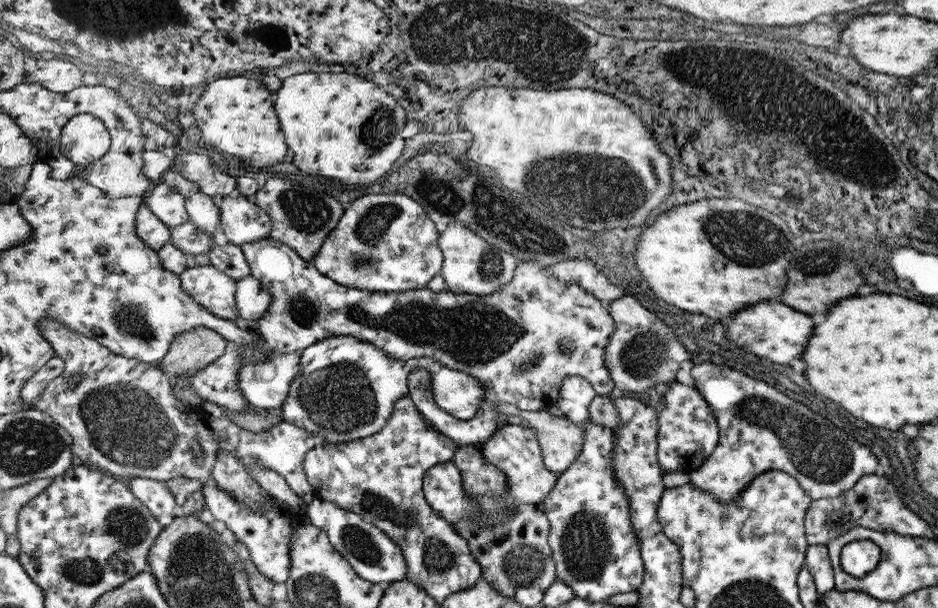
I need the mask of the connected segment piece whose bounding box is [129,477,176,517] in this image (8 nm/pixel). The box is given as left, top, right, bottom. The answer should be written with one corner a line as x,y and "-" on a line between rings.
134,478
130,480
129,487
133,494
149,507
154,517
171,514
171,508
176,504
173,495
167,491
164,481

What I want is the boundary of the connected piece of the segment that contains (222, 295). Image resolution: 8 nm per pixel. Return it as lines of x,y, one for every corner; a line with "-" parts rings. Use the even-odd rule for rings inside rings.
211,264
187,267
177,278
181,290
191,295
201,308
223,320
237,320
236,280
228,278

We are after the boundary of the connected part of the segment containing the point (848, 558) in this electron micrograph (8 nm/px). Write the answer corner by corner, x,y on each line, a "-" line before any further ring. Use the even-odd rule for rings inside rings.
853,541
840,550
840,566
847,574
863,578
874,569
880,550
871,541

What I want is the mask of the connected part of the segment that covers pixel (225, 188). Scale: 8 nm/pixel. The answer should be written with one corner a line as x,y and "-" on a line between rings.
187,154
187,170
179,172
186,180
194,182
197,189
217,201
225,195
233,194
236,188
236,180
230,175
218,172
210,162
206,154

